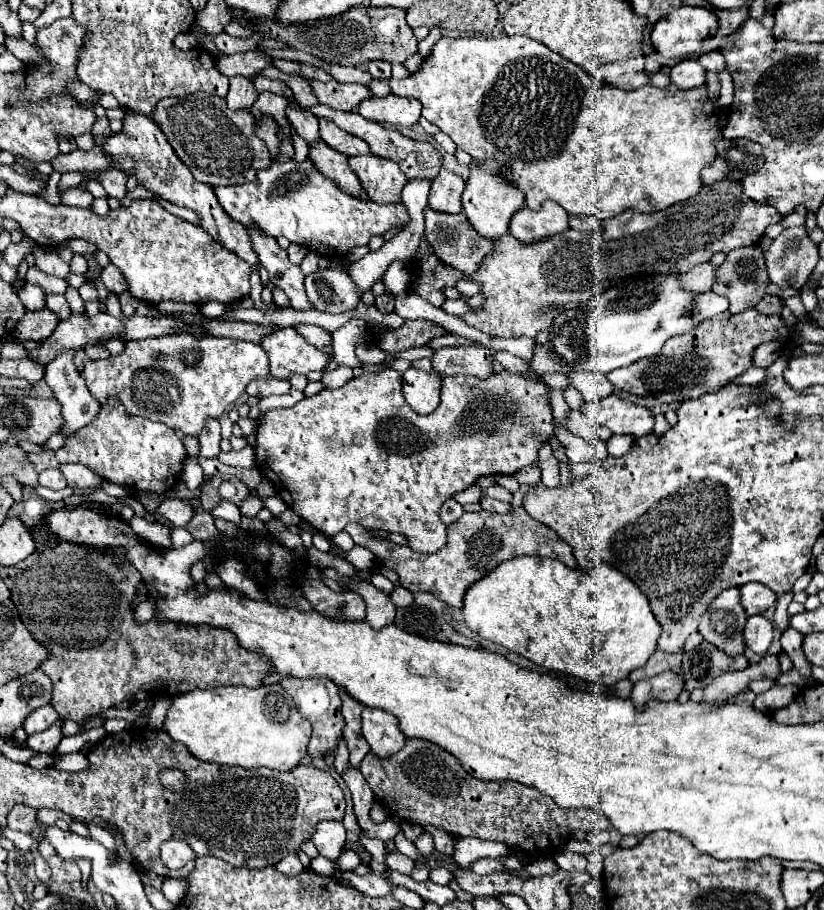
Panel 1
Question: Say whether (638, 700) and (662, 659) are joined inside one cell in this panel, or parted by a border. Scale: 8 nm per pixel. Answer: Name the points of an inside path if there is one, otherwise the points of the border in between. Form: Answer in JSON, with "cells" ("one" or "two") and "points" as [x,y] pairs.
{"cells":"two","points":[[634,683],[639,682],[640,680],[644,680],[644,678],[654,677],[663,673],[668,673],[669,671],[677,673],[677,675],[682,676]]}

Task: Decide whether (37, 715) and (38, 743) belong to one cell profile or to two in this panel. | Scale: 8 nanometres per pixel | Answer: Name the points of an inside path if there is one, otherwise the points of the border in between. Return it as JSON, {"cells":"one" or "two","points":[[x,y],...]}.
{"cells":"two","points":[[28,736],[31,736],[32,734],[37,734],[38,732],[43,732],[44,730],[50,728],[50,726],[53,726],[57,721],[60,721]]}

